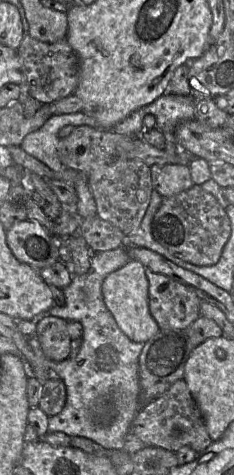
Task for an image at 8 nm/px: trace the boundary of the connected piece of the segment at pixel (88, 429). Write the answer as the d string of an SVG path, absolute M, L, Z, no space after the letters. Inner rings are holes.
M118 248L111 251L92 252L90 269L87 273L73 274L71 283L62 289L65 302L63 305L55 305L44 316L53 315L66 321L77 321L83 328L82 346L76 357L69 357L63 361L48 359L42 350L38 340L36 322L34 320L20 320L21 333L27 338L28 344L50 373L60 378L66 386L67 400L63 410L56 416L49 417L48 433L62 432L69 437L83 437L92 440L105 449L123 450L124 437L130 431L130 426L139 408L137 398L140 394L139 384L139 357L145 343L130 340L118 327L116 320L105 305L102 295L102 283L107 275L124 266L132 258L126 248ZM112 402L118 404L114 409Z

